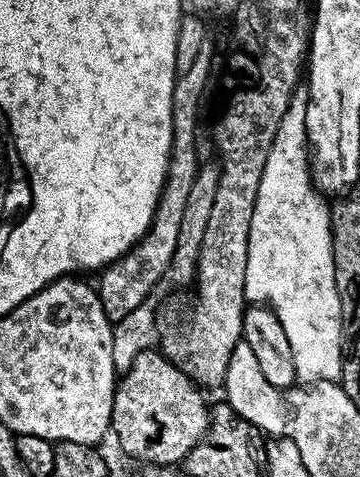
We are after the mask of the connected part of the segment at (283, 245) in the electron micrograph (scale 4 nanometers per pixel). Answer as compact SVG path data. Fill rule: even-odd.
M307 94L293 95L290 105L286 109L286 117L278 125L278 133L274 137L274 145L270 149L270 157L266 157L266 165L262 169L262 181L258 185L258 197L254 201L254 213L250 221L248 234L248 260L246 261L246 285L244 297L249 304L267 305L276 312L278 321L282 321L282 329L286 329L286 338L290 341L290 349L294 349L294 369L297 380L301 384L335 383L339 380L342 370L342 324L340 321L340 294L336 288L336 274L334 273L334 257L332 256L332 216L329 204L324 204L321 192L312 181L312 168L310 166L310 148L308 134L306 133L306 109L308 108Z

